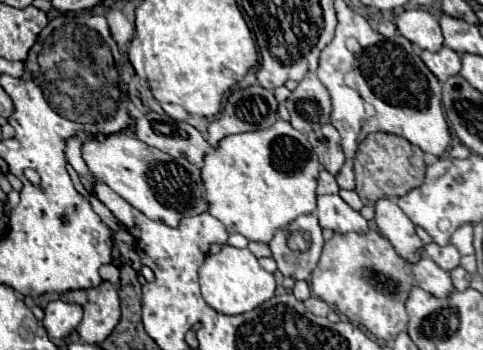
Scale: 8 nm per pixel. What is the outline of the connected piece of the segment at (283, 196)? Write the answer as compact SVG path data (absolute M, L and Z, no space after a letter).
M277 120L265 130L227 136L203 158L201 178L207 212L215 216L229 234L237 232L247 240L267 244L275 230L287 226L301 214L315 212L319 168L317 154L307 136L285 120Z

